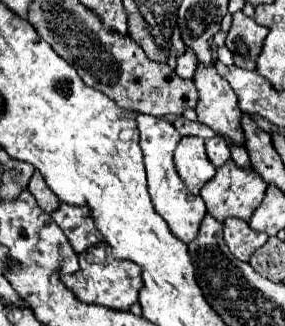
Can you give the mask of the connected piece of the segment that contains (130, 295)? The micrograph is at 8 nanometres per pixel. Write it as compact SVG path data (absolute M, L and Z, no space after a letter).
M107 248L107 258L101 264L87 262L86 252L81 253L81 269L73 275L61 277L61 281L71 290L75 290L77 298L85 304L103 304L115 310L129 310L137 302L137 294L143 288L141 268L129 260L117 260Z

